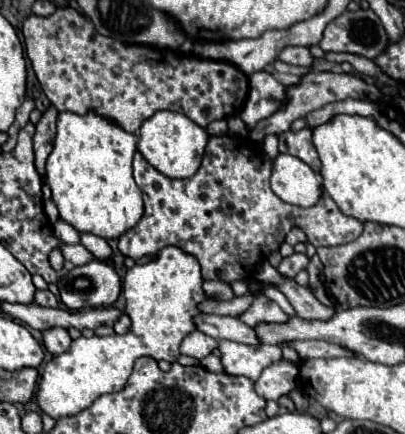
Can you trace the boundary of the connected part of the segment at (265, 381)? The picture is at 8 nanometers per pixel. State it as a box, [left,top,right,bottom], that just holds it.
[255,358,299,400]

